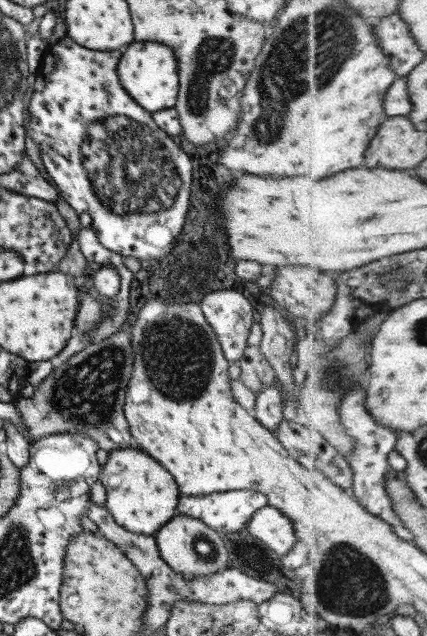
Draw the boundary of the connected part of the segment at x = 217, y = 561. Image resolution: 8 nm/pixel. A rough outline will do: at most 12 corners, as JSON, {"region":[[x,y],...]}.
{"region":[[175,511],[153,536],[185,579],[228,567],[219,535]]}

